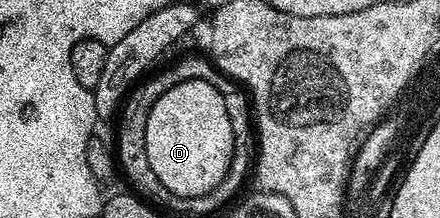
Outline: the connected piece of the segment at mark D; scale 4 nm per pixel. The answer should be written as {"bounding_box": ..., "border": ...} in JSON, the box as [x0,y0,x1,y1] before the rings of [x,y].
{"bounding_box":[144,80,234,198],"border":[[[204,80],[173,83],[152,104],[146,117],[144,140],[148,164],[152,164],[152,172],[156,172],[168,192],[181,198],[212,192],[224,180],[234,155],[232,120],[228,120],[221,89]]]}

